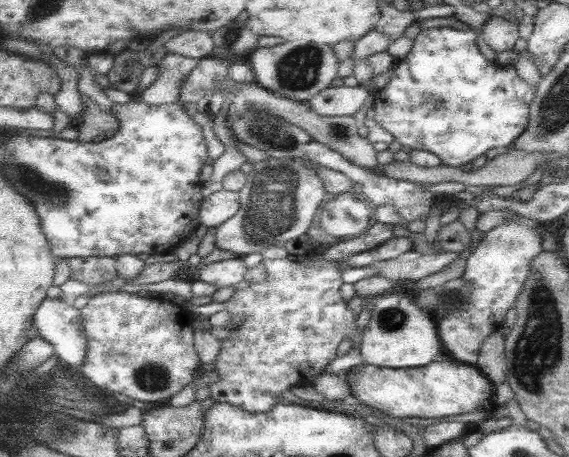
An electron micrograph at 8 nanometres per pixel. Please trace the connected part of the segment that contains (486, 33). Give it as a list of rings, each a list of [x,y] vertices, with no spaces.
[[[490,17],[481,27],[480,37],[495,53],[512,50],[517,36],[517,24],[507,20]]]

